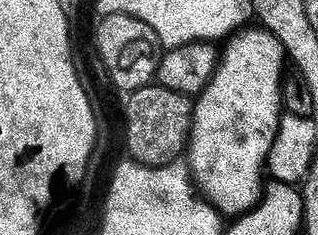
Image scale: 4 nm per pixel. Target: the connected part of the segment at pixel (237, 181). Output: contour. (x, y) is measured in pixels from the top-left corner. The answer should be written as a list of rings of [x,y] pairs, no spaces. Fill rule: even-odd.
[[[248,30],[233,34],[223,44],[220,66],[192,108],[192,137],[186,152],[187,158],[192,158],[190,170],[197,188],[224,217],[245,215],[260,202],[266,190],[266,172],[282,118],[282,92],[286,78],[284,49],[269,31]]]

